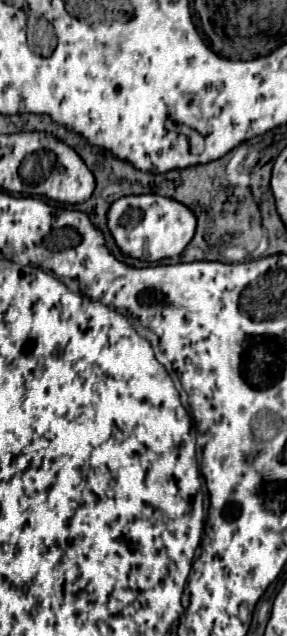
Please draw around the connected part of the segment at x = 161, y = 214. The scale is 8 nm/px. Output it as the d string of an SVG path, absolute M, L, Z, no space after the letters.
M138 194L122 196L110 206L108 228L124 254L130 254L140 260L158 262L162 258L176 258L188 242L194 238L198 220L194 212L174 198L160 194Z

